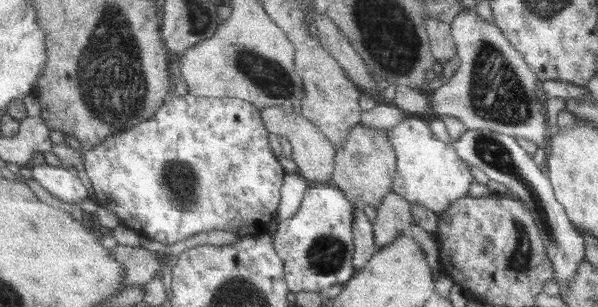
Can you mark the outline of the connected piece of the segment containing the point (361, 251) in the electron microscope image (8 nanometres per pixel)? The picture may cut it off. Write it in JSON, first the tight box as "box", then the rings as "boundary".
{"box":[353,211,379,273],"boundary":[[[355,211],[355,224],[353,225],[355,237],[354,266],[356,273],[360,271],[372,259],[372,256],[379,250],[375,242],[373,223],[368,221],[364,211]]]}

